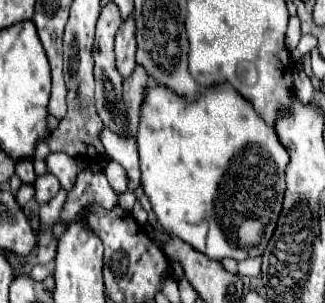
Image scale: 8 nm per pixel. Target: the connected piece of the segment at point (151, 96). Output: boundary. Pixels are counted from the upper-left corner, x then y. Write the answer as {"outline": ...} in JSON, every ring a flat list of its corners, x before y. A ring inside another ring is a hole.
{"outline":[[227,83,211,85,211,89,205,89,191,101,163,85,147,87,135,141,141,159,141,187,151,201,159,225,167,233,217,261,225,257,241,261,263,255,281,213,283,171,289,163,289,153,279,143,275,129,255,113,251,101,239,97]]}

